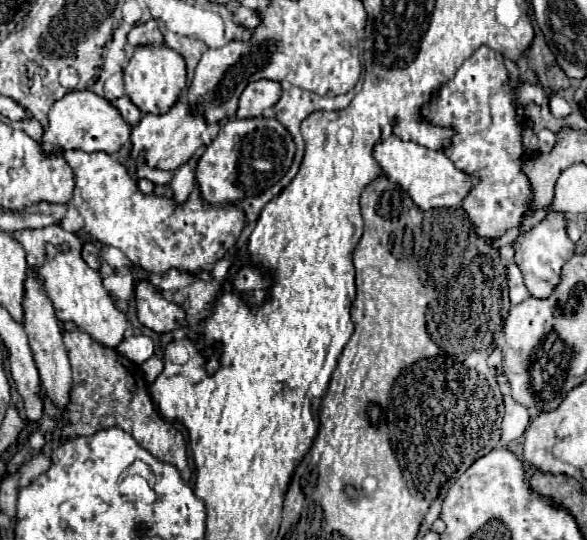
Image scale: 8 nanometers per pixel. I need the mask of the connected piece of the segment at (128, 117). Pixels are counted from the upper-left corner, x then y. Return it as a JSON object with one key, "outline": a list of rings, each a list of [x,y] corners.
{"outline":[[[119,97],[113,101],[113,105],[119,109],[119,113],[123,115],[123,119],[129,123],[129,125],[137,125],[139,119],[141,119],[141,111],[131,103],[129,97]]]}

